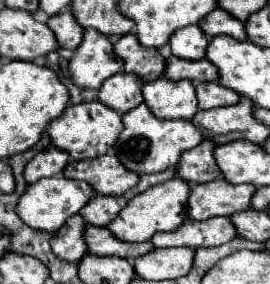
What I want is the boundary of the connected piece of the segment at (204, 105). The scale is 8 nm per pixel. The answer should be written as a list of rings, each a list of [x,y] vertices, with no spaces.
[[[201,82],[195,86],[199,110],[211,110],[221,106],[231,106],[239,102],[239,94],[231,94],[231,90],[223,90],[217,82]]]

